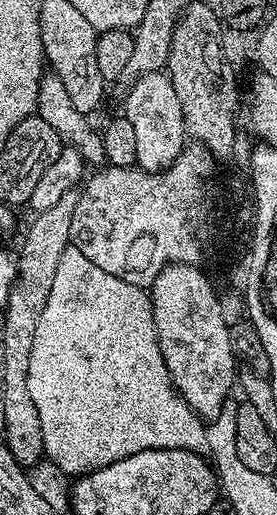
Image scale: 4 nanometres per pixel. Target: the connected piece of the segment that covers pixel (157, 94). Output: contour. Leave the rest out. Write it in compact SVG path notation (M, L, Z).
M165 72L149 73L130 86L124 104L124 115L136 134L137 168L145 169L147 173L166 170L184 152L185 145L182 144L188 141L180 99L176 99L176 87L172 87Z

